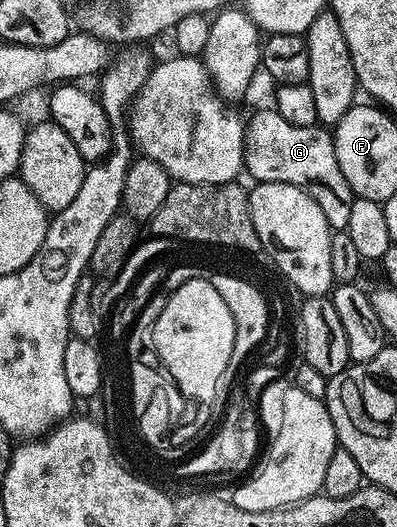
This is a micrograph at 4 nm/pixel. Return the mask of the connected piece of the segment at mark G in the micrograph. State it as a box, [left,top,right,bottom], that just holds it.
[243,108,354,230]

